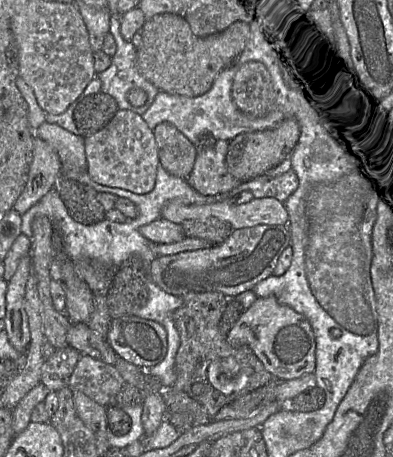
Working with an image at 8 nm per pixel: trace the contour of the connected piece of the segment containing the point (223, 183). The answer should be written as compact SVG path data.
M216 140L211 146L196 146L197 158L186 182L199 194L226 193L243 182L233 177L227 169L228 142Z

